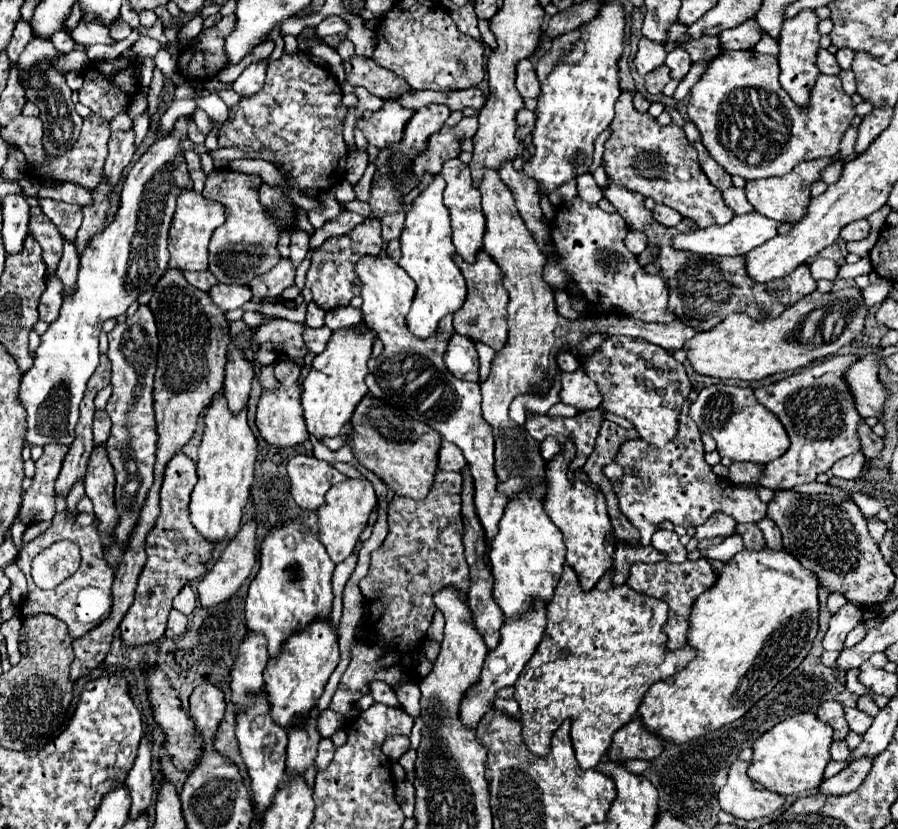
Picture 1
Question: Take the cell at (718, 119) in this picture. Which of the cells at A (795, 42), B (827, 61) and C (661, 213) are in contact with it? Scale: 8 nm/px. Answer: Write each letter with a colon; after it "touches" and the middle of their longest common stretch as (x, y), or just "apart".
A: touches (787, 91)
B: touches (828, 73)
C: apart

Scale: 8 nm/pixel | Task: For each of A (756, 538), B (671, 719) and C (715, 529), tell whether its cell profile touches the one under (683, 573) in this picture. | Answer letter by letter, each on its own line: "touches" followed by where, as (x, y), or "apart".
A: apart
B: touches (694, 605)
C: apart

